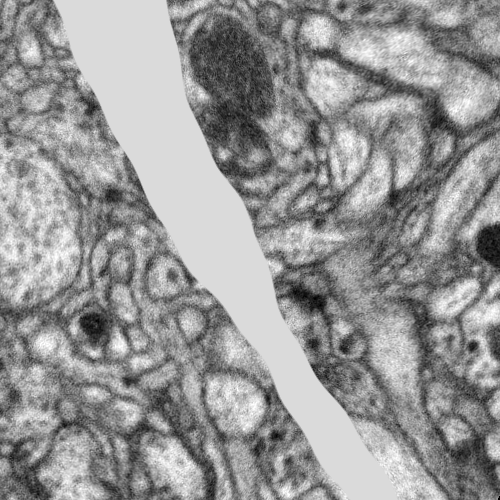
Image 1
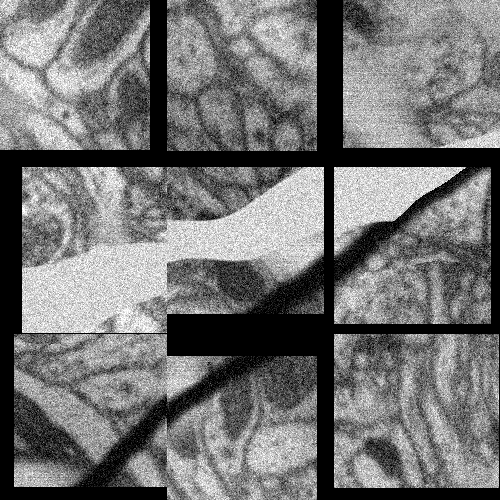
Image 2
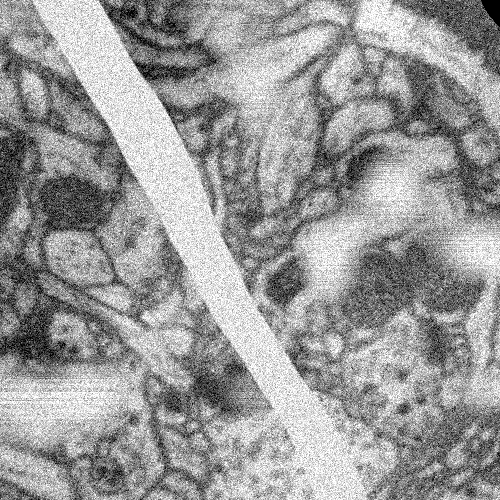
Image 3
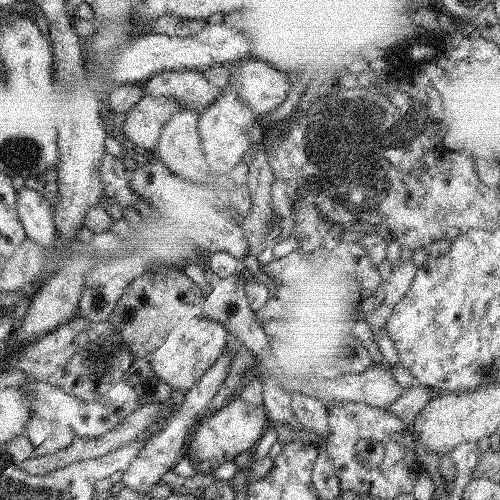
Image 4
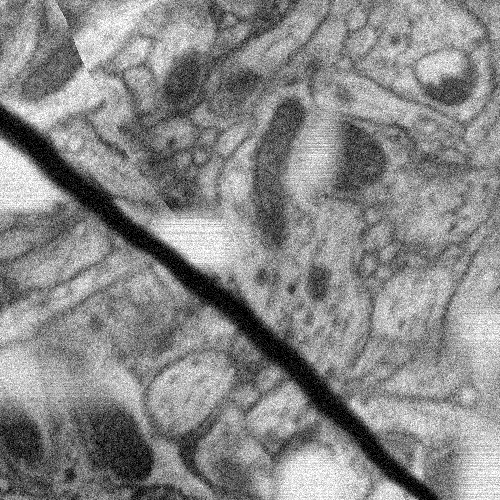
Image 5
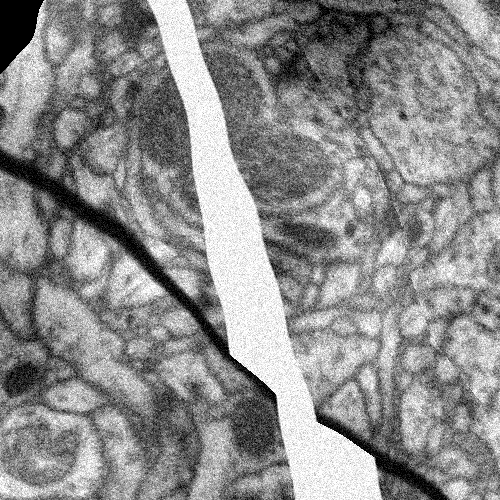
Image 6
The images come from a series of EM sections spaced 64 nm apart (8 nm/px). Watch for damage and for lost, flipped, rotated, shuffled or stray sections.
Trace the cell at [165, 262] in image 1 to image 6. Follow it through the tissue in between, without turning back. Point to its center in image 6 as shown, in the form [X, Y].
[340, 282]

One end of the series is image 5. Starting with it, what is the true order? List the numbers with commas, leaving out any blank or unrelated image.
5, 2, 3, 6, 4, 1

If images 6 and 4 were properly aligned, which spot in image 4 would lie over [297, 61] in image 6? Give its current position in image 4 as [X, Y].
[455, 153]

